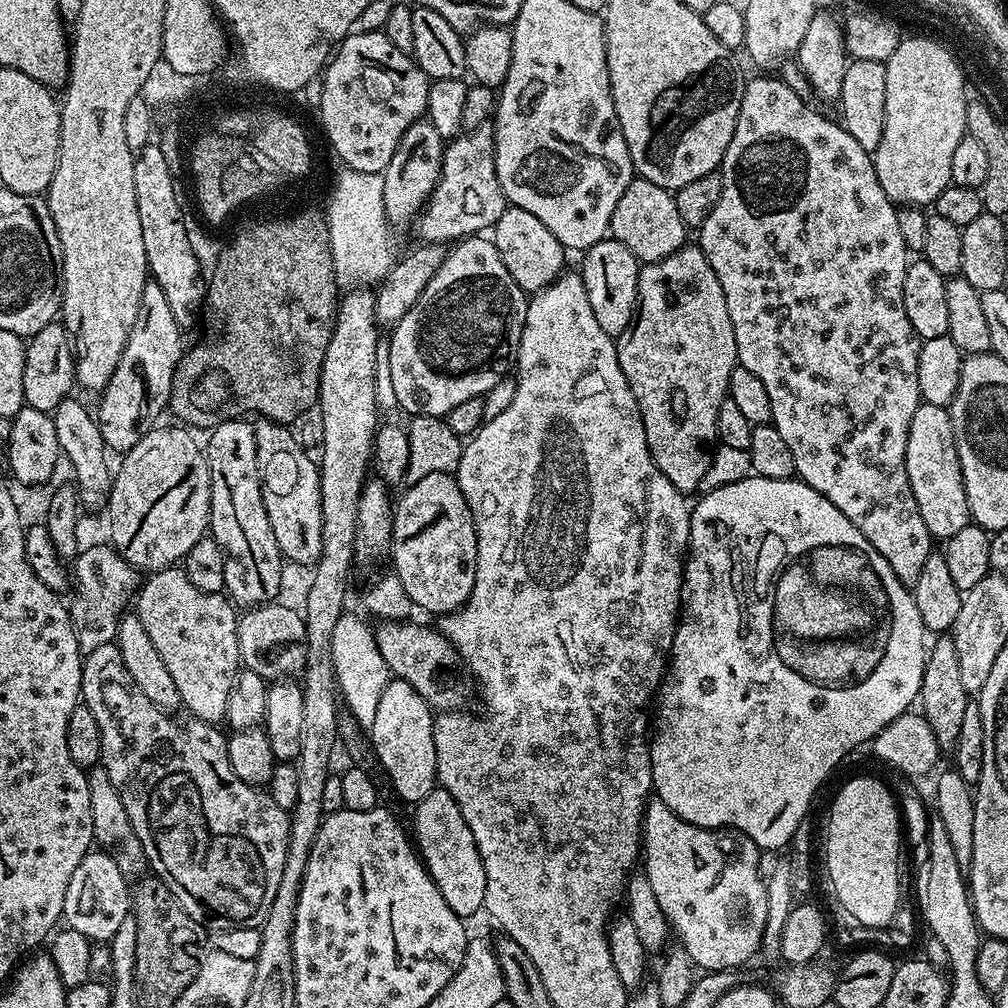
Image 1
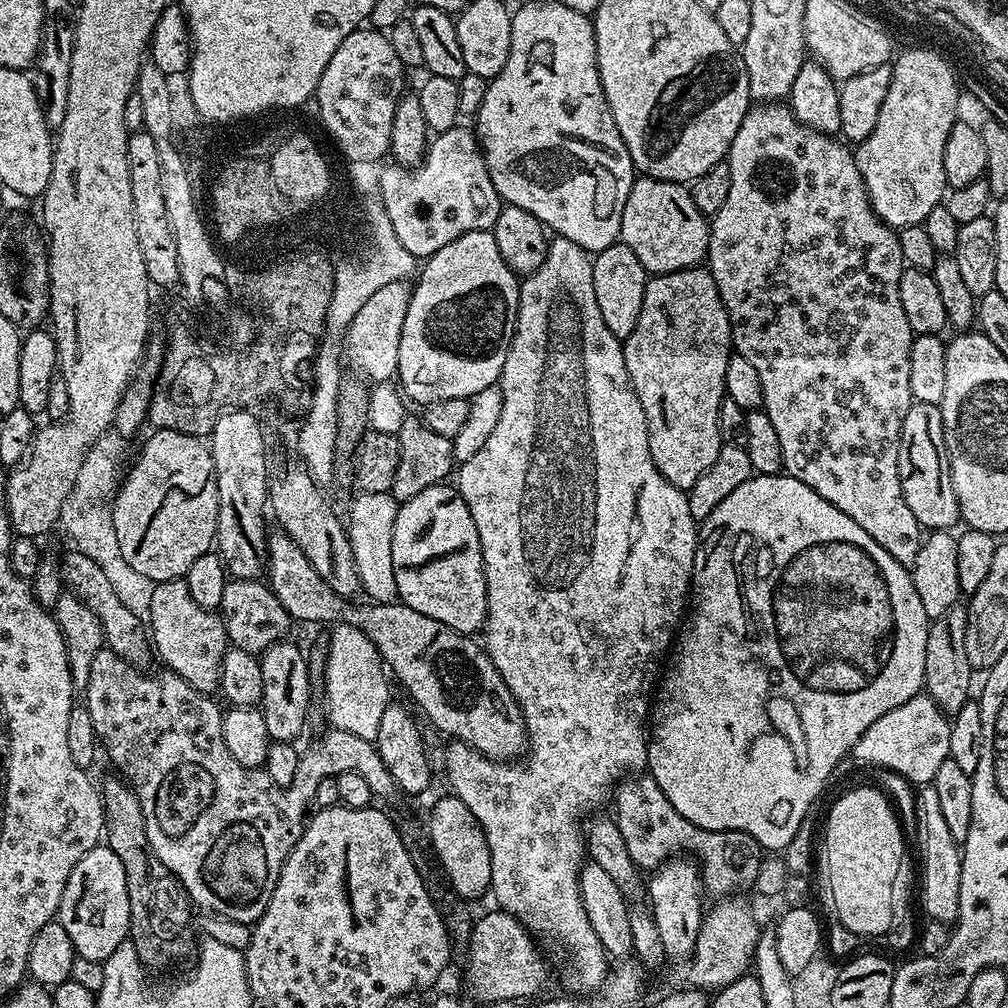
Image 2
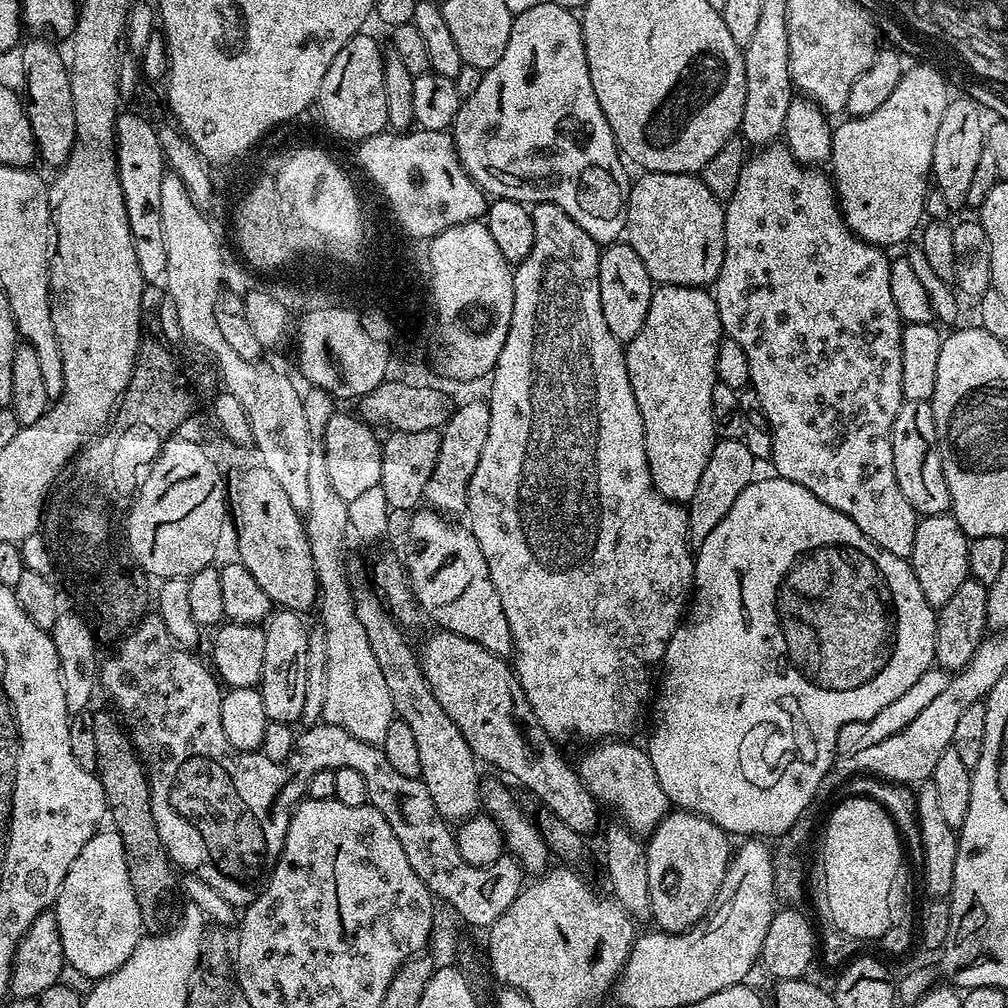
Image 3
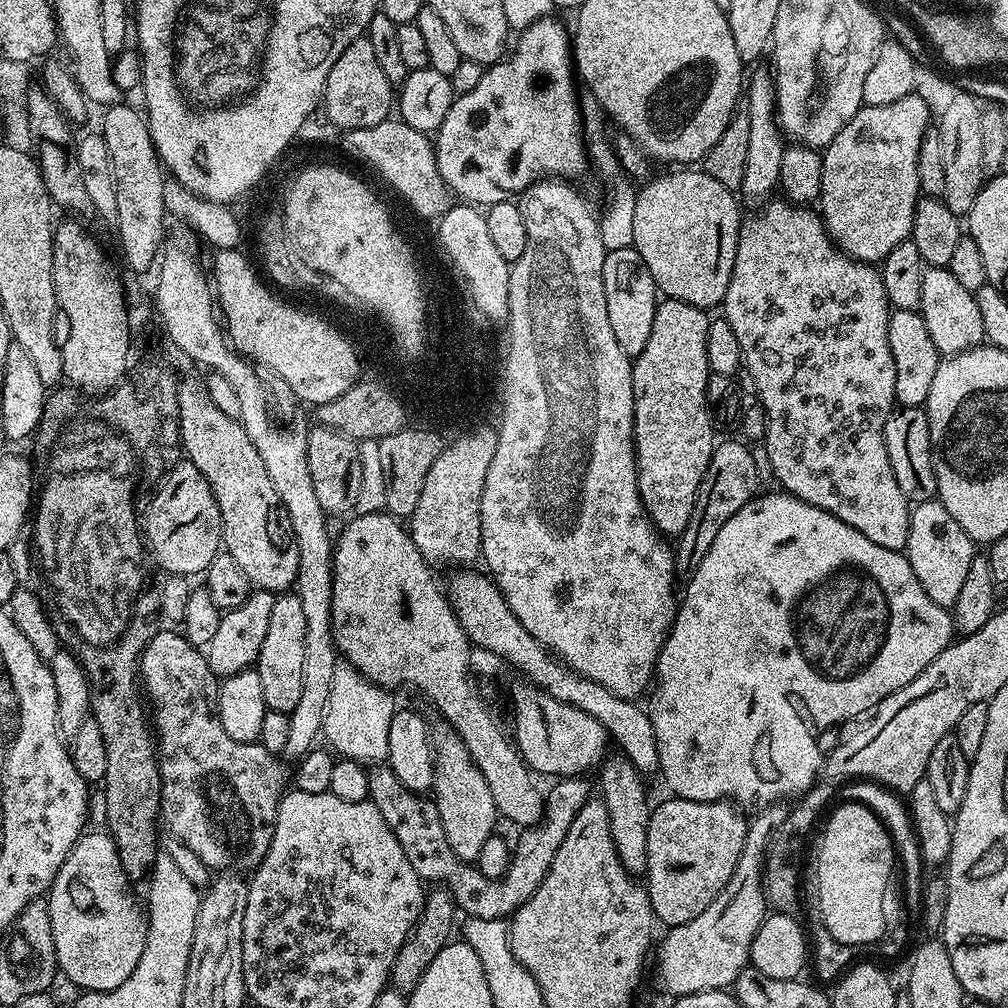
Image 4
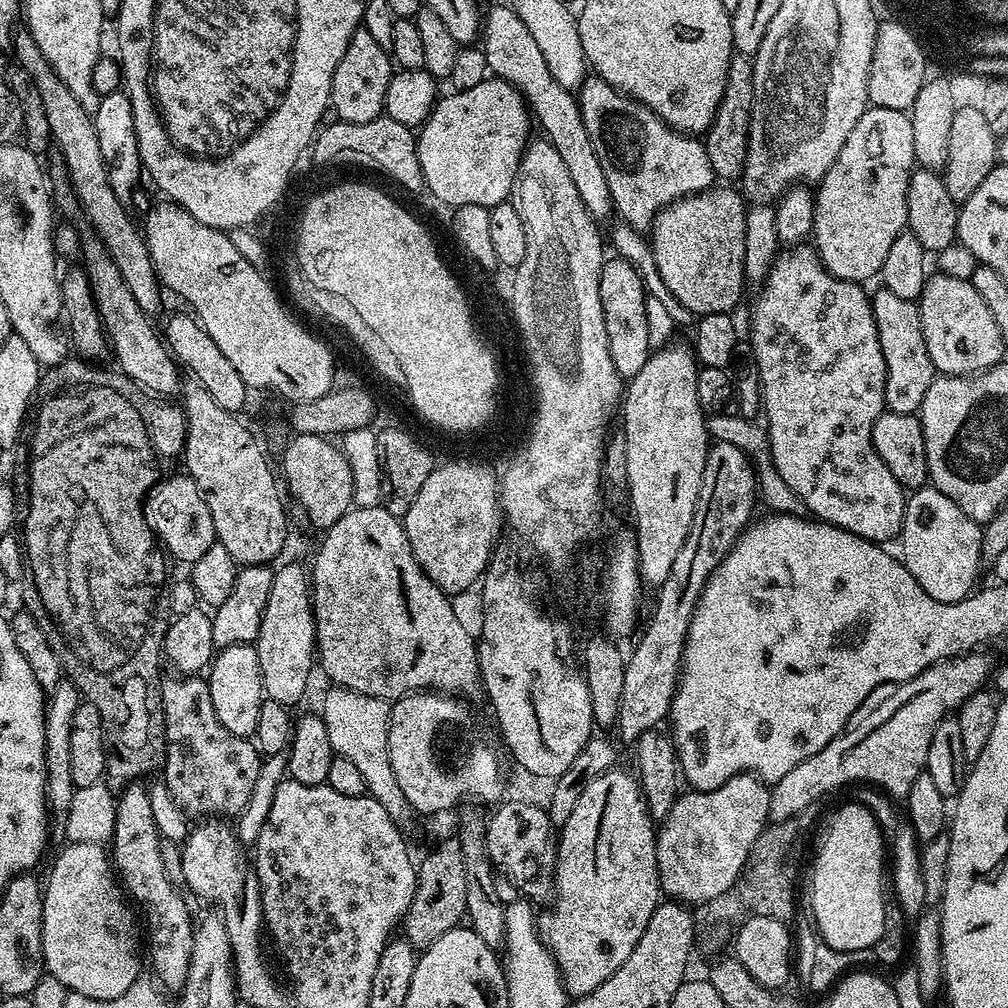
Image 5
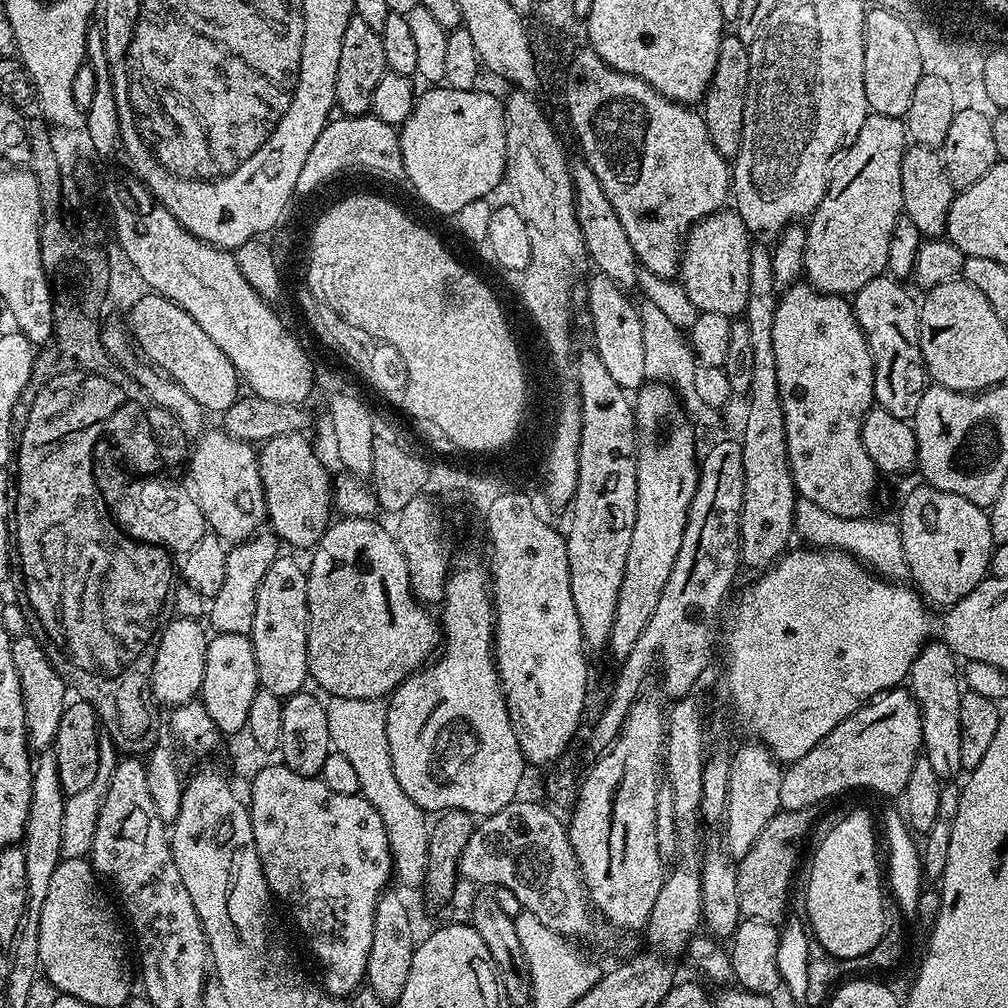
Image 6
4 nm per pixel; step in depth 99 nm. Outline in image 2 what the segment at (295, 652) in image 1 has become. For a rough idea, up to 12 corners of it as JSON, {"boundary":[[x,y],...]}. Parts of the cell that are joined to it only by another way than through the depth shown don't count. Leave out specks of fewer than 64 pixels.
{"boundary":[[260,578],[229,579],[218,612],[229,645],[257,654],[292,617]]}

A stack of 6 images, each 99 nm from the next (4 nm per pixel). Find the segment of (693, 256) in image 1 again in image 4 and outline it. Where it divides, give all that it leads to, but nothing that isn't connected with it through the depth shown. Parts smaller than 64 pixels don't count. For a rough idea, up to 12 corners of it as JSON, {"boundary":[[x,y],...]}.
{"boundary":[[661,299],[632,365],[638,490],[686,530],[714,447],[705,309]]}

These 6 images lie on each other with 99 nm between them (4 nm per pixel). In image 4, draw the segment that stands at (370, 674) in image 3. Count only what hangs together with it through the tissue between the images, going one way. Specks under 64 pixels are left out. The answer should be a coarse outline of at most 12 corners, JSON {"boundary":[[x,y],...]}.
{"boundary":[[347,662],[330,682],[323,739],[365,766],[387,761],[393,693]]}

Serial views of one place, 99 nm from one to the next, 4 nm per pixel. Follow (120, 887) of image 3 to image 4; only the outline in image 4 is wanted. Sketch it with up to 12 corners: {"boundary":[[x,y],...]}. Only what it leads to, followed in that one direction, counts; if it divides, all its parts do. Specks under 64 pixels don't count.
{"boundary":[[88,830],[46,893],[59,971],[134,974],[148,933],[111,835]]}

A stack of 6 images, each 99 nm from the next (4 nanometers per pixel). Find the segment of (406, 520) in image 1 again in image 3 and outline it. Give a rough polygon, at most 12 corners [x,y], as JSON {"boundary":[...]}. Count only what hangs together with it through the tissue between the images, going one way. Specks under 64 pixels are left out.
{"boundary":[[408,524],[406,575],[437,629],[513,655],[510,622],[471,528]]}

